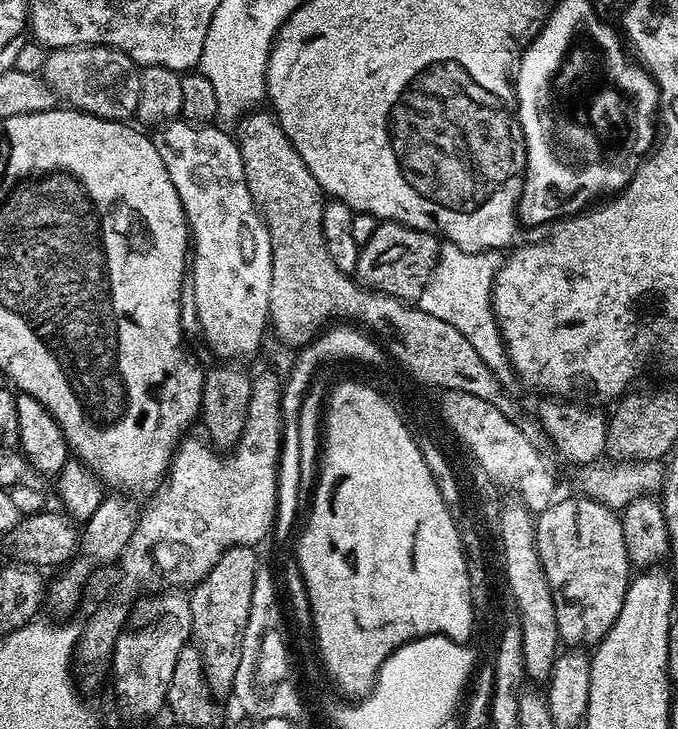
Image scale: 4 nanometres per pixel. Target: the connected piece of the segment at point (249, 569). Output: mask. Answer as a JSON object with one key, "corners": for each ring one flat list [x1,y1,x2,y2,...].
{"corners":[[234,546,228,548,214,562,210,574,191,589,188,601,192,615,192,635,195,647,204,659,204,673,217,697,231,697,235,674,242,657,242,648,248,640,247,623,250,615,250,600,253,597,255,572,262,565,256,557,255,547]]}

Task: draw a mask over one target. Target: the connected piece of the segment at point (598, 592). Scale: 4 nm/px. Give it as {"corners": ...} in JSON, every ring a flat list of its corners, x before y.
{"corners":[[583,494,575,495,569,500,557,499,535,517,536,549,542,570,546,574,546,582,550,582,561,641,568,646,595,646,603,640,610,626,614,626,618,614,622,614,630,579,630,565,619,515,597,500,589,500]]}

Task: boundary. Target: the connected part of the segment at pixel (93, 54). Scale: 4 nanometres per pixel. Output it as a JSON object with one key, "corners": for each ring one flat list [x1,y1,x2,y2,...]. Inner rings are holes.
{"corners":[[83,44,51,49,44,63,42,79,61,101,67,102,75,111,103,120,128,122,136,114,140,74,138,65,119,48,107,48,105,44]]}

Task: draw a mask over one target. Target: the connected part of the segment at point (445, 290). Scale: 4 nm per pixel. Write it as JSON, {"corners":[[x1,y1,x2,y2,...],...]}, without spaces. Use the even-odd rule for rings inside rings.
{"corners":[[441,243,440,260,436,263,436,269,430,282,426,282,426,286,422,290,418,306,426,314,434,314,434,318,442,318,442,322,450,322,450,326,454,326,454,330,460,331,468,339,470,346,474,346,474,351,480,355,482,362,486,362,486,366,490,366,494,378,498,378,504,391,512,394,515,393,515,388,521,387,520,377,513,370,512,363,508,361,508,347,504,345,504,339,492,309,492,284,496,281,496,271,500,269,501,263,501,257,495,251,464,252,453,244]]}

